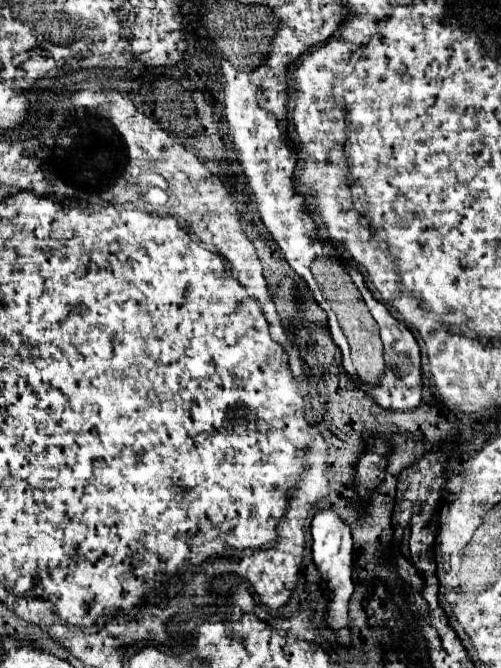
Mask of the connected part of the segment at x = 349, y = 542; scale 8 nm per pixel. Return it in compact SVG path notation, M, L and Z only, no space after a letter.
M323 509L313 517L311 523L311 535L313 535L313 561L317 569L321 571L323 579L329 583L331 593L331 603L329 603L329 615L327 623L331 629L337 631L337 641L339 643L351 643L351 637L347 633L347 603L353 593L353 581L351 581L351 553L353 553L353 539L351 539L351 529L349 525L339 517L335 509Z

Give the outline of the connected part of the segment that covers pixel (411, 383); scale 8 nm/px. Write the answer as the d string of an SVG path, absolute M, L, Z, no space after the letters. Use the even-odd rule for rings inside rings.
M351 269L351 277L353 277L353 283L359 287L373 319L377 321L377 325L381 329L381 341L383 341L383 347L385 347L385 365L387 365L385 367L385 383L387 385L381 387L381 397L373 397L373 399L375 399L377 405L381 405L387 411L415 411L421 405L421 391L423 391L419 345L417 345L413 333L403 323L399 323L383 303L379 303L371 295L371 291L365 287L363 277L357 269Z

